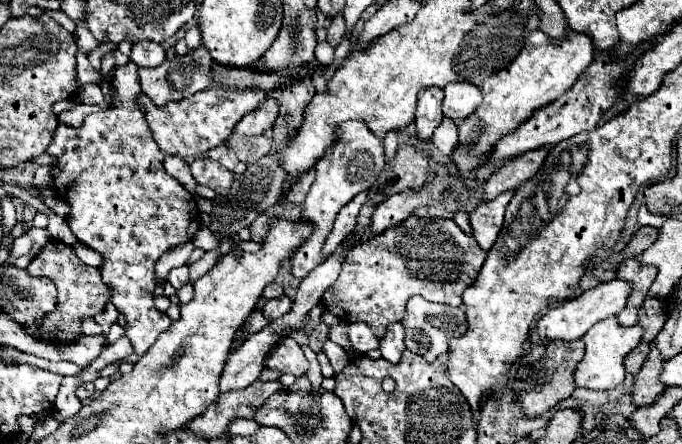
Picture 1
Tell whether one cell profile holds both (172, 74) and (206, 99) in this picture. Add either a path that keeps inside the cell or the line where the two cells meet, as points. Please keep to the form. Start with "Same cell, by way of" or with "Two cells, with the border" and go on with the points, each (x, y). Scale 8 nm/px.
Two cells, with the border (142, 91), (157, 106), (164, 106), (172, 101), (180, 102), (185, 98), (189, 98), (189, 96), (205, 90), (205, 88), (210, 88), (215, 82)

